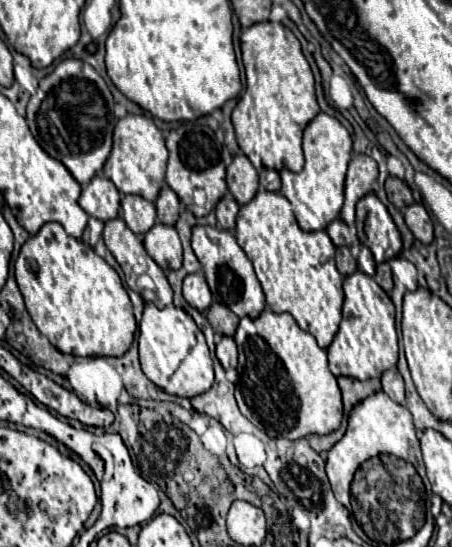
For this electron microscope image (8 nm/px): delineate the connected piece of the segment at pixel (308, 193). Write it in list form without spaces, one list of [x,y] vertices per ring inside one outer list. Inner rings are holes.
[[[319,112],[303,132],[303,152],[305,166],[301,172],[281,170],[281,194],[291,202],[303,230],[325,230],[327,224],[339,216],[343,206],[343,182],[351,160],[351,136],[337,118]]]

